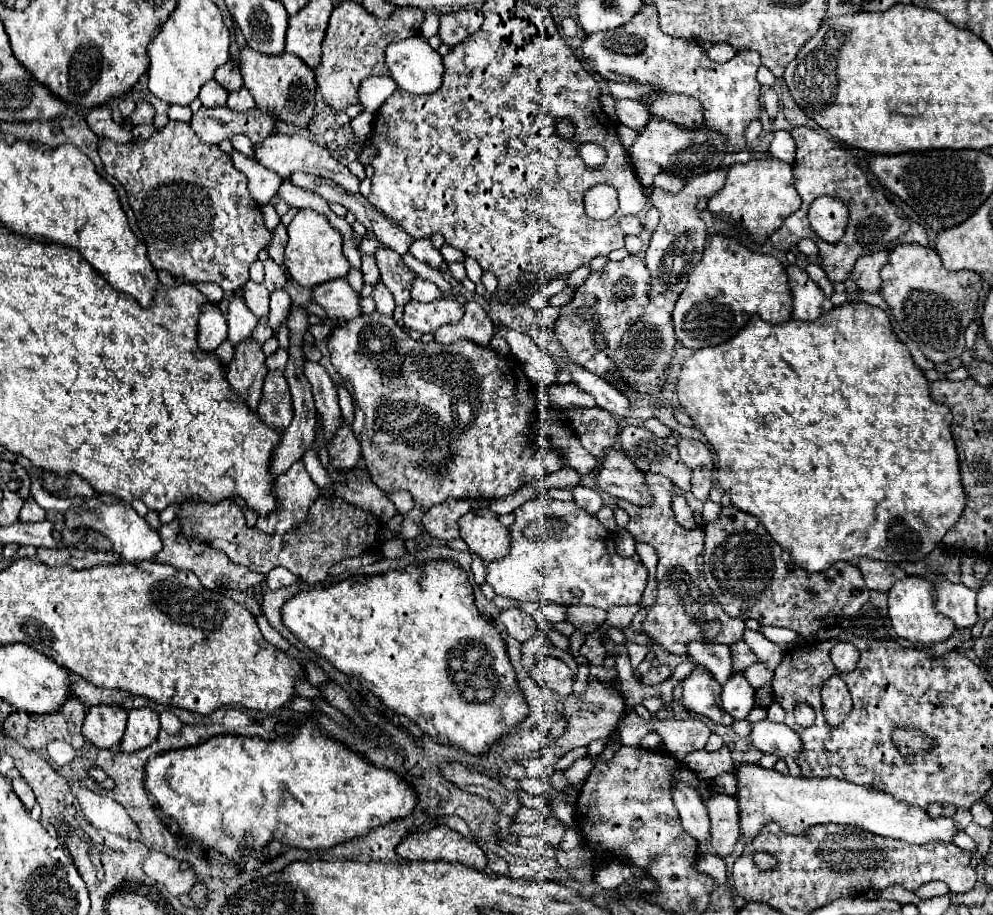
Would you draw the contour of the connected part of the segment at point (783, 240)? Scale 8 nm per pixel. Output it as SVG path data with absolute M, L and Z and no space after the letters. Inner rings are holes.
M794 127L790 131L790 135L796 141L796 159L794 159L792 167L794 167L794 187L796 187L798 195L802 197L802 207L794 215L790 215L782 223L782 227L770 237L770 241L776 249L788 253L788 251L792 251L792 247L796 247L800 243L800 239L812 239L818 247L818 255L822 259L820 267L824 269L830 283L838 283L838 281L848 279L856 261L862 255L870 255L876 251L884 251L884 249L892 251L896 245L906 245L906 243L928 245L926 229L920 223L906 217L902 213L902 209L898 209L894 203L890 203L886 199L882 190L876 189L870 184L865 173L858 167L860 159L854 151L840 147L834 139L828 139L808 127ZM820 195L836 195L850 209L848 229L846 229L844 237L840 239L840 243L836 243L836 245L822 241L810 229L810 223L808 223L808 207Z

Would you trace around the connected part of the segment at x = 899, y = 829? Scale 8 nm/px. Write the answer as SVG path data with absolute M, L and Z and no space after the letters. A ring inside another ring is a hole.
M742 765L734 771L736 787L738 787L738 805L740 805L740 829L744 833L744 843L750 843L758 831L770 821L778 823L788 833L802 833L804 829L820 823L840 823L860 827L874 835L902 839L906 843L924 845L930 841L952 843L960 833L960 827L954 819L936 817L930 819L928 811L922 807L914 807L894 797L874 789L860 787L840 779L806 779L782 775L778 771L768 771L758 765Z

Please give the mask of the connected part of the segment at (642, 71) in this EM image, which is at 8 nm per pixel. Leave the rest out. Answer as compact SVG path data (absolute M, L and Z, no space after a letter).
M644 5L642 11L624 27L586 35L582 51L590 69L598 71L602 79L650 83L662 87L662 93L696 97L704 105L704 127L718 129L726 137L728 153L748 149L744 139L746 127L750 121L760 117L760 85L756 81L756 71L762 63L756 51L740 51L722 65L714 63L698 43L664 35L658 27L658 11L652 5Z

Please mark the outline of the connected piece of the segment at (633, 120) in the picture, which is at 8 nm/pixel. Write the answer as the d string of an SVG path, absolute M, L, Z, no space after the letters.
M618 99L616 101L616 115L622 125L626 125L638 133L642 133L646 123L650 121L648 105L644 105L642 101L632 101L632 99Z

